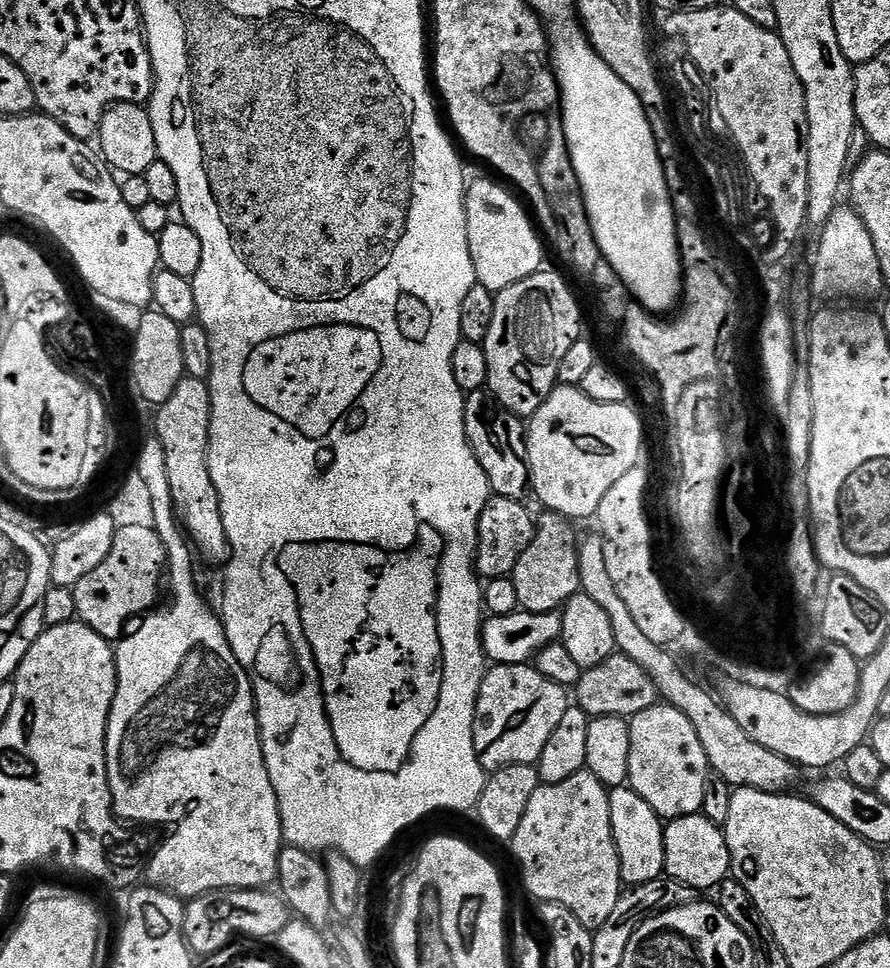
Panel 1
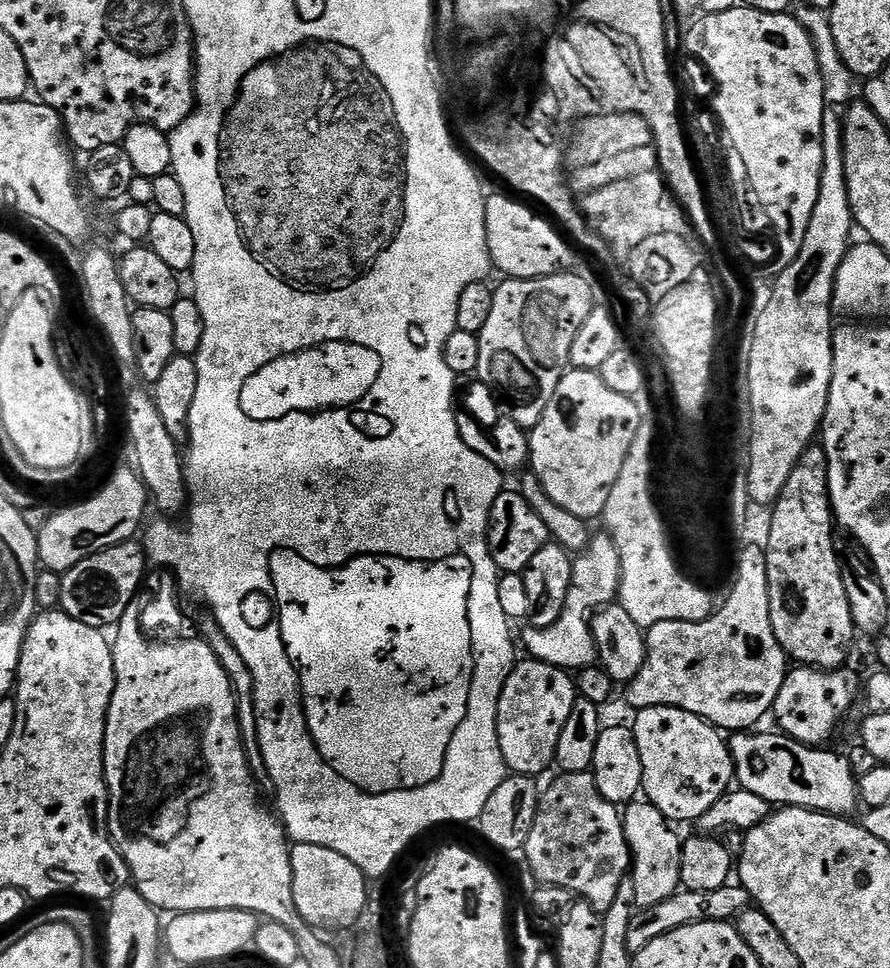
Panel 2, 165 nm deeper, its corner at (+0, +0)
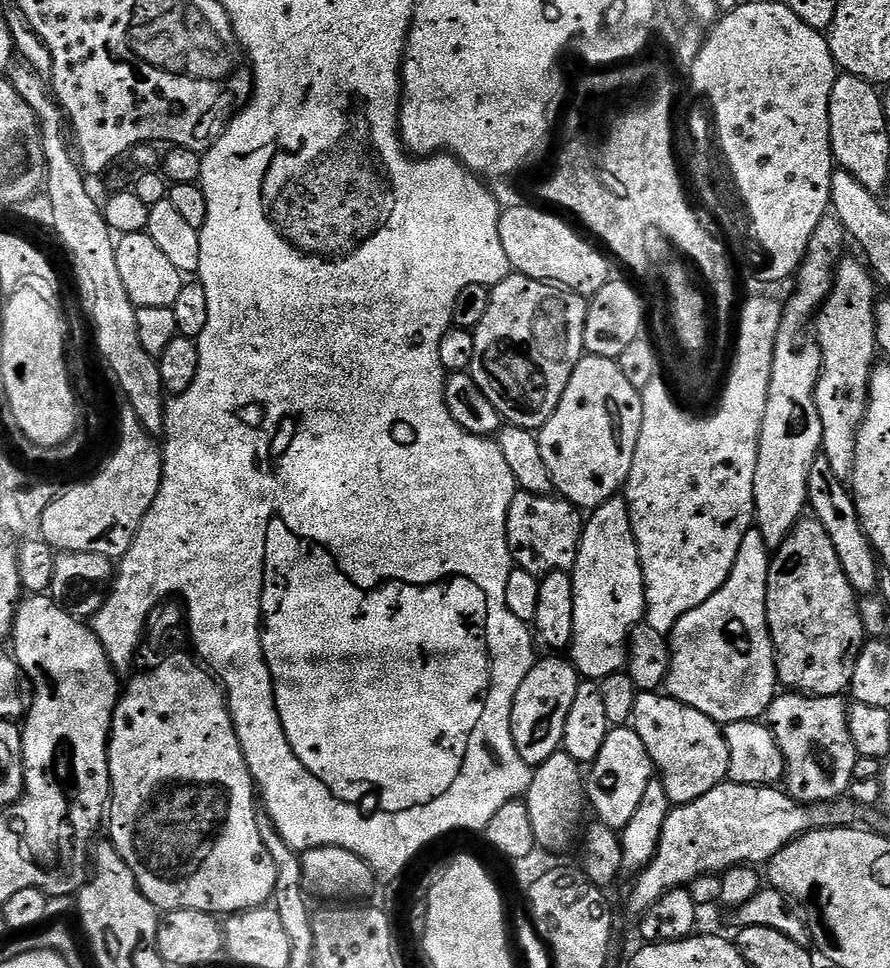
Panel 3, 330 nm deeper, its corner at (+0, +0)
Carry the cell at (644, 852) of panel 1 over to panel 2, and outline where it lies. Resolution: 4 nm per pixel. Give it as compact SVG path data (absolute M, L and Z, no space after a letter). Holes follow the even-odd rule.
M637 798L632 803L623 805L622 815L636 908L658 906L658 902L666 902L670 894L680 891L682 887L682 836L672 829L675 827L664 817L662 810L658 810L658 806L654 806L646 798Z

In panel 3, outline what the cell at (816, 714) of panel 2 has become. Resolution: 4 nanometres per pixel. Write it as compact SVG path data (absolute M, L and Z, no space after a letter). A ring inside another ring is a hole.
M788 690L777 695L768 708L766 723L784 755L783 783L788 795L801 804L839 800L851 789L858 753L850 738L850 704L844 699L843 695L805 696Z

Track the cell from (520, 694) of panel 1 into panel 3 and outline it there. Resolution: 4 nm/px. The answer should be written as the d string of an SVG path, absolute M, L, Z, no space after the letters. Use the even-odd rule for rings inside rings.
M552 654L549 660L537 659L536 664L526 674L526 682L518 686L518 694L512 707L512 737L518 754L530 765L541 764L550 754L561 751L566 730L566 717L570 715L570 705L574 694L578 694L581 675L567 659L559 660Z

